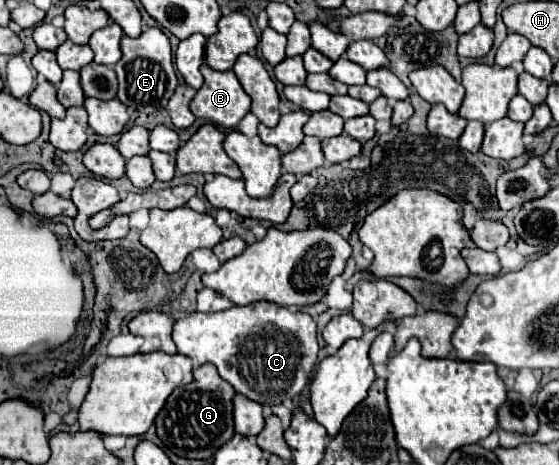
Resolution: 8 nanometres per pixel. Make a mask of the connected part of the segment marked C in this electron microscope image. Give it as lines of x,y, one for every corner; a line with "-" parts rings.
253,302
247,306
233,306
223,312
193,312
189,316
177,318
173,326
173,340
177,344
177,352
193,358
197,366
205,362
215,364
219,376
227,380
235,392
247,396
253,402
275,406
283,404
287,398
295,398
305,388
311,372
315,370
319,352
315,328
315,320
305,312
289,312
287,308
273,302

